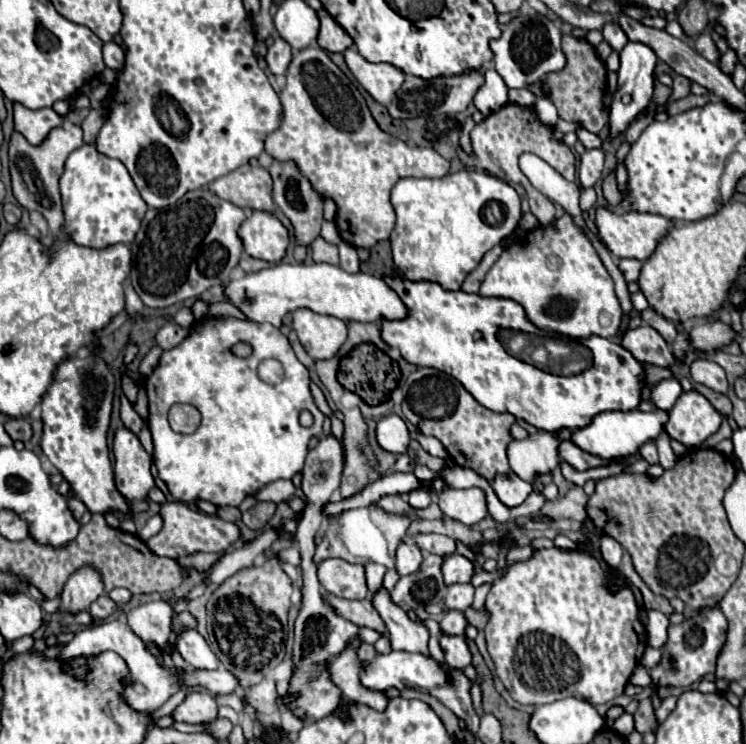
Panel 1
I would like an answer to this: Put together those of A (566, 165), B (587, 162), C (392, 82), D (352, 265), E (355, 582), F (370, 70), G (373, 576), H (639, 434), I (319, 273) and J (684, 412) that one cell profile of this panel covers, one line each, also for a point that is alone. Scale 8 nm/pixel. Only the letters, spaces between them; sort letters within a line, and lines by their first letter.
A
B
C F
D
E
G
H
I
J

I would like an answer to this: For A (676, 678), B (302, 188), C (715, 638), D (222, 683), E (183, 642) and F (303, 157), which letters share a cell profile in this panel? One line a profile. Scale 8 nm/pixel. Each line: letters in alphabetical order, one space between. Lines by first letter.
A C
B
D
E
F

